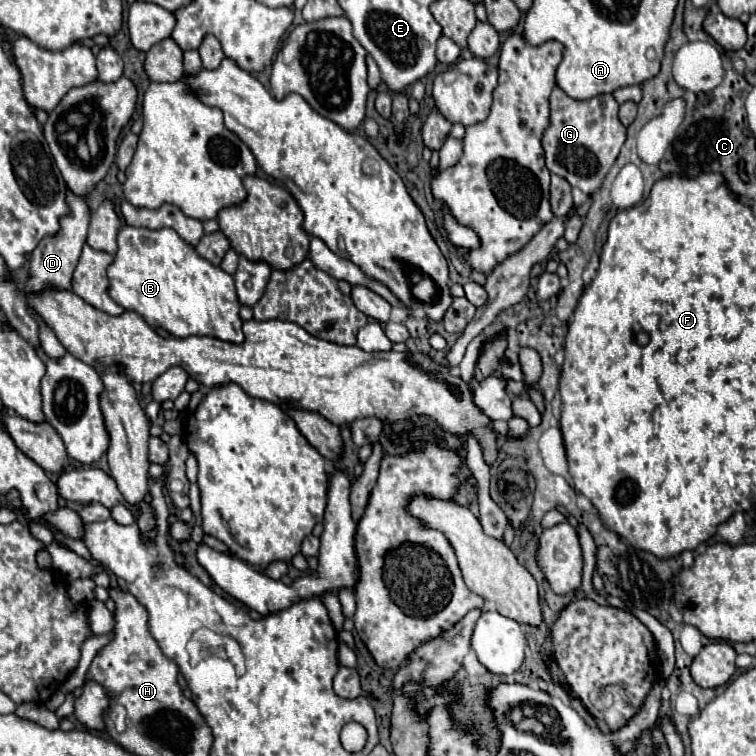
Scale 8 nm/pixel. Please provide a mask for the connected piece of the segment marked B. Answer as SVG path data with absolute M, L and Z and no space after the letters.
M122 226L118 232L118 252L114 256L114 264L108 268L110 278L110 296L126 310L138 312L152 328L164 328L176 338L188 336L210 336L232 344L242 344L246 338L242 332L240 318L240 300L234 288L234 280L230 274L212 266L208 260L200 258L196 250L186 244L172 228L148 230L136 226Z

